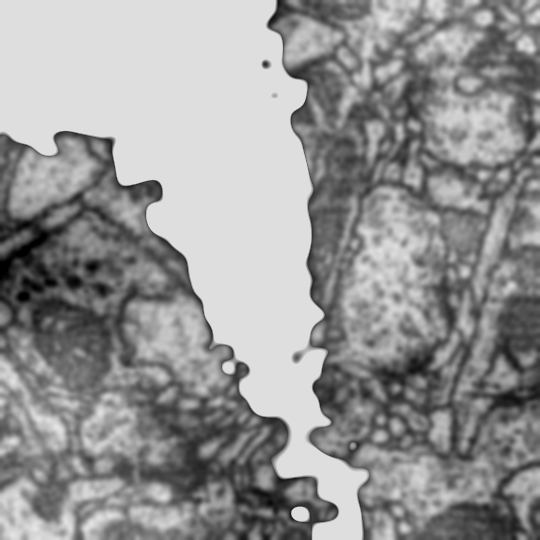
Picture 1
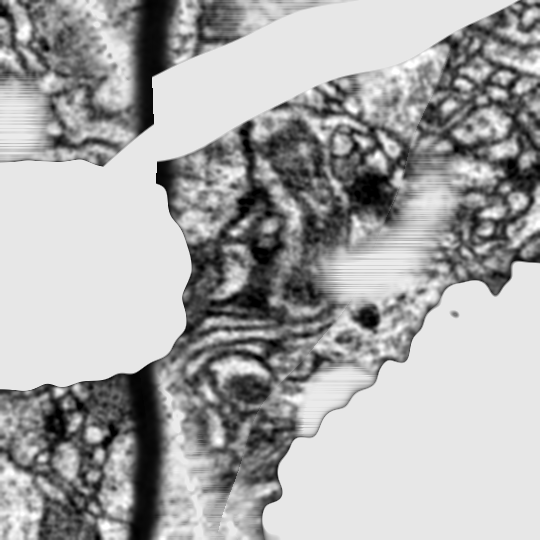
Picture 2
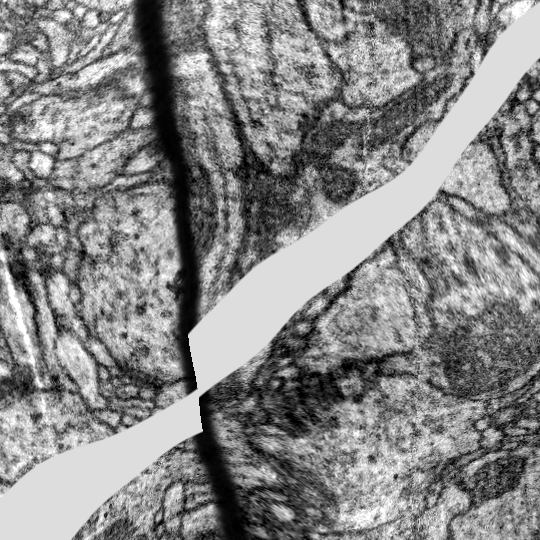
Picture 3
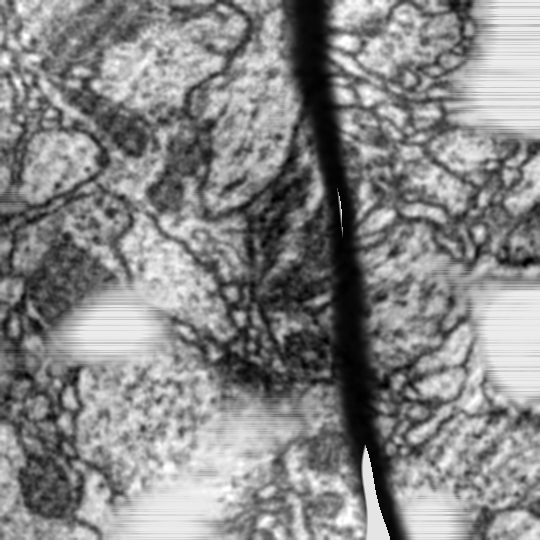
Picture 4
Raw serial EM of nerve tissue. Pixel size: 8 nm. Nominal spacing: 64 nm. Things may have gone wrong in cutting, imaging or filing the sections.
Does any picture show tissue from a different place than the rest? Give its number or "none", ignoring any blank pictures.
none

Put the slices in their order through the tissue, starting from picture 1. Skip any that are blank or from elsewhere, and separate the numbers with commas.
1, 3, 4, 2

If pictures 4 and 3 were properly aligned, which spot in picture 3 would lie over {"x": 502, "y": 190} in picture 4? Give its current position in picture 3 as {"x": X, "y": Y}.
{"x": 29, "y": 170}

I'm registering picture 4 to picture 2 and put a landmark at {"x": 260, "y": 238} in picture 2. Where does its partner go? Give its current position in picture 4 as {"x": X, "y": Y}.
{"x": 290, "y": 195}

